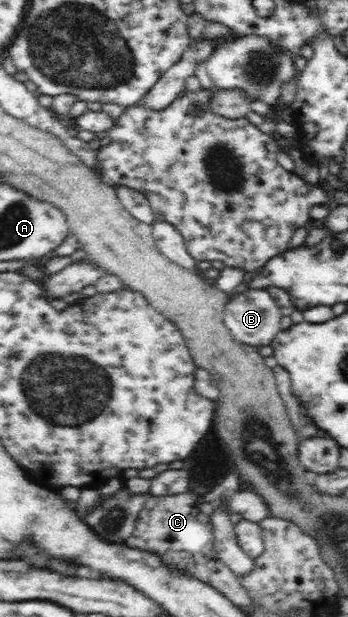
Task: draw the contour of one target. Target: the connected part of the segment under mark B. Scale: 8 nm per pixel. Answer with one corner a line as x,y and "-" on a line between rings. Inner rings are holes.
249,288
233,297
227,302
224,309
224,324
238,342
260,348
270,345
275,336
281,331
281,310
271,298
267,289

